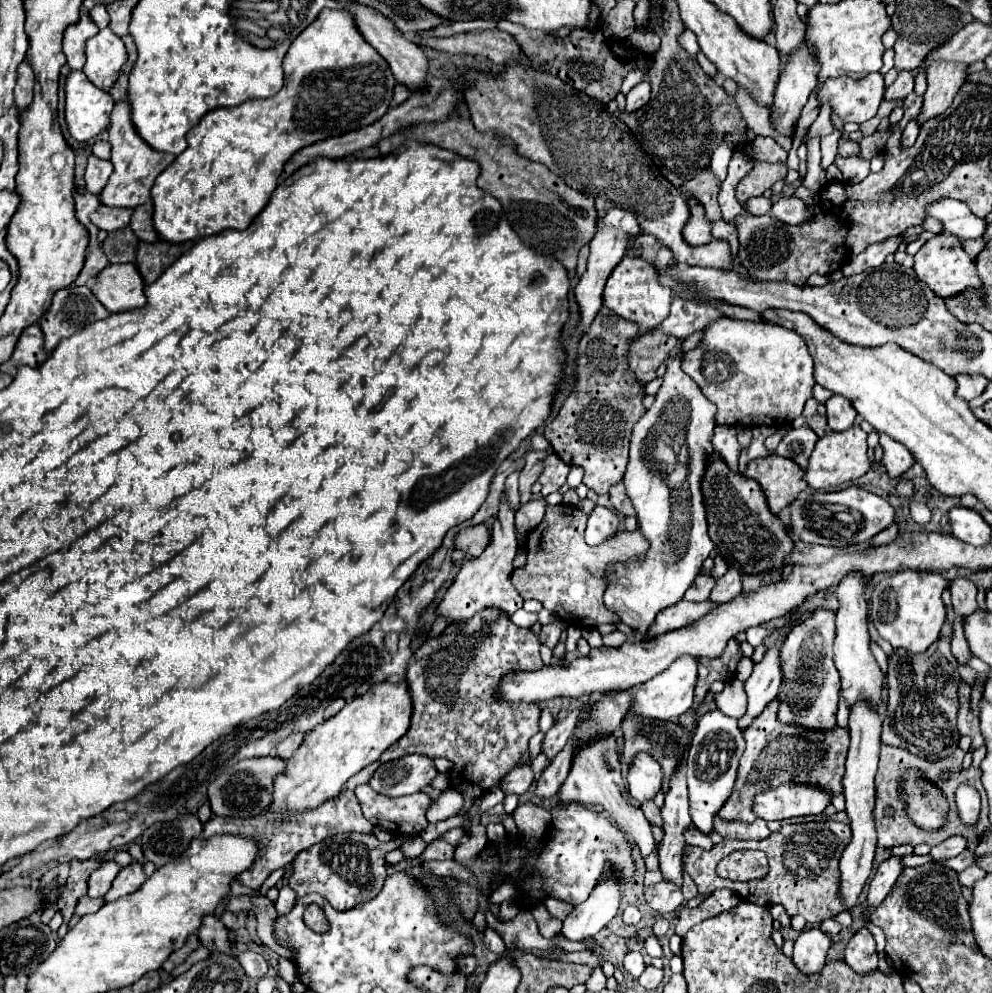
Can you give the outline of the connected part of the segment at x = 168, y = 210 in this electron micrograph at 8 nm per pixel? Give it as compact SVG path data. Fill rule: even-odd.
M322 10L318 14L318 18L292 42L288 54L284 56L284 86L278 94L270 96L270 98L256 98L256 100L246 100L244 104L240 106L234 106L234 108L216 108L214 112L208 112L206 116L202 116L202 120L186 134L186 140L188 140L188 148L176 156L174 164L170 164L154 182L152 186L152 198L154 198L154 228L158 232L158 236L162 240L168 240L168 242L186 242L186 240L198 240L198 238L206 238L206 236L212 236L212 234L218 234L222 230L228 230L228 228L234 228L234 230L244 230L246 226L250 226L250 222L258 216L258 212L268 204L268 198L272 194L272 190L276 188L276 180L282 172L282 166L286 164L286 160L290 160L294 156L294 152L302 150L304 146L310 146L310 144L316 144L320 140L326 140L330 136L340 136L340 134L346 134L350 130L356 130L356 128L364 128L368 124L374 124L376 120L380 120L388 108L390 108L390 102L392 102L392 94L394 94L394 86L396 86L396 80L386 64L386 60L366 42L366 38L362 38L362 34L358 32L358 26L356 26L356 20L354 16L348 12L348 10Z

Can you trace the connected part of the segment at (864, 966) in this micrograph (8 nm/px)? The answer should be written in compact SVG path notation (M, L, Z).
M860 928L852 934L846 950L844 950L844 962L854 968L854 972L864 974L878 966L878 952L876 942L868 928Z

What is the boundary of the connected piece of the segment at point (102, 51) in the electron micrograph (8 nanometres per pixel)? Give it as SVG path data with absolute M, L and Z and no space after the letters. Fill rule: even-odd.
M110 28L100 30L86 42L84 74L98 88L110 90L110 86L118 80L118 72L124 62L126 62L124 44Z

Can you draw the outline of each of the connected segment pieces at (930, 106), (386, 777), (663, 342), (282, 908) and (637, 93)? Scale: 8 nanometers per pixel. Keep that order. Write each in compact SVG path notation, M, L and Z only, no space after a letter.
M936 62L926 70L926 76L928 90L924 94L922 110L916 118L918 126L922 126L926 120L934 116L940 116L952 104L954 96L966 80L966 66L952 62Z
M406 756L382 764L370 778L370 786L386 796L406 796L424 790L438 776L434 758Z
M660 332L654 334L642 334L630 340L628 348L628 364L630 370L638 376L642 384L656 378L658 366L670 356L674 346L678 344L678 338L664 336Z
M282 886L282 888L280 888L280 896L278 896L278 900L276 900L276 910L278 910L278 914L290 912L292 906L294 906L294 900L296 900L296 894L290 892L288 886Z
M648 82L636 84L636 86L628 92L626 100L628 100L628 104L626 104L626 110L628 110L628 112L634 112L634 110L642 108L642 106L650 100L650 84L648 84Z

